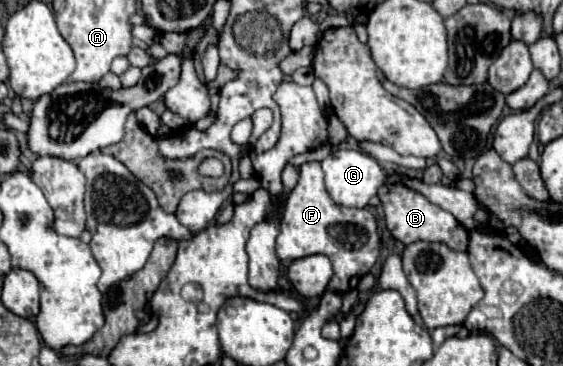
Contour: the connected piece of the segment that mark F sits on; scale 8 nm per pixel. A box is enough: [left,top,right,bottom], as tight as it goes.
[276,161,380,293]

